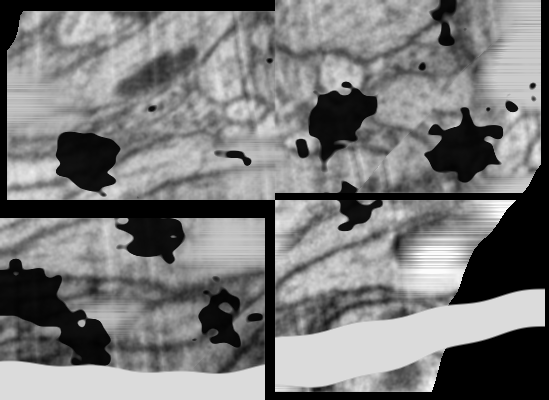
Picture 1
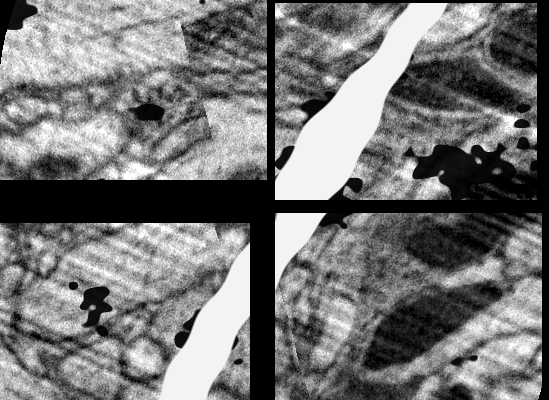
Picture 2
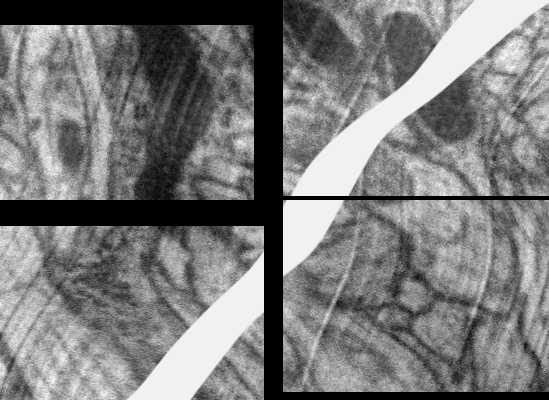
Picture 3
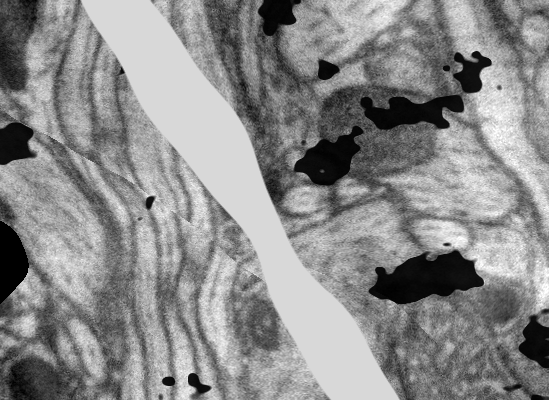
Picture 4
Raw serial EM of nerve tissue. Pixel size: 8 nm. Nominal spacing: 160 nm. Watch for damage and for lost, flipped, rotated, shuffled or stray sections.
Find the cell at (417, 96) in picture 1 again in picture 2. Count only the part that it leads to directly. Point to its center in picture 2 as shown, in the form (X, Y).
(95, 368)

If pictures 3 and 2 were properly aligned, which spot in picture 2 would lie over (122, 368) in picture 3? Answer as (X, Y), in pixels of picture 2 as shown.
(134, 60)

